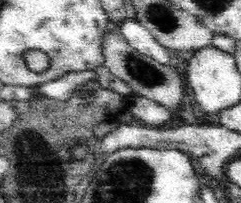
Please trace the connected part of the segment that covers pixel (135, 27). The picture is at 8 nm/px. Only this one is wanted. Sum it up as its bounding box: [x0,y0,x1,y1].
[118,18,169,64]

